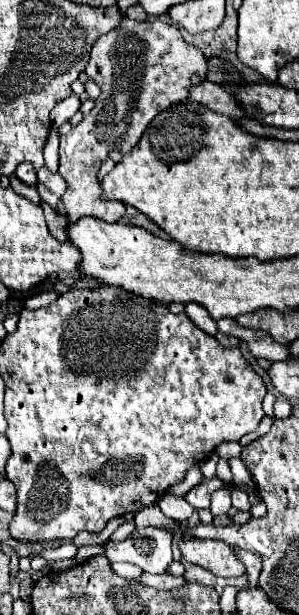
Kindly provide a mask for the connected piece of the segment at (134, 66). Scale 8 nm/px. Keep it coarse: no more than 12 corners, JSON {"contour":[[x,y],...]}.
{"contour":[[123,17],[93,43],[91,113],[61,135],[71,223],[107,223],[97,171],[185,101],[207,63],[175,25]]}

